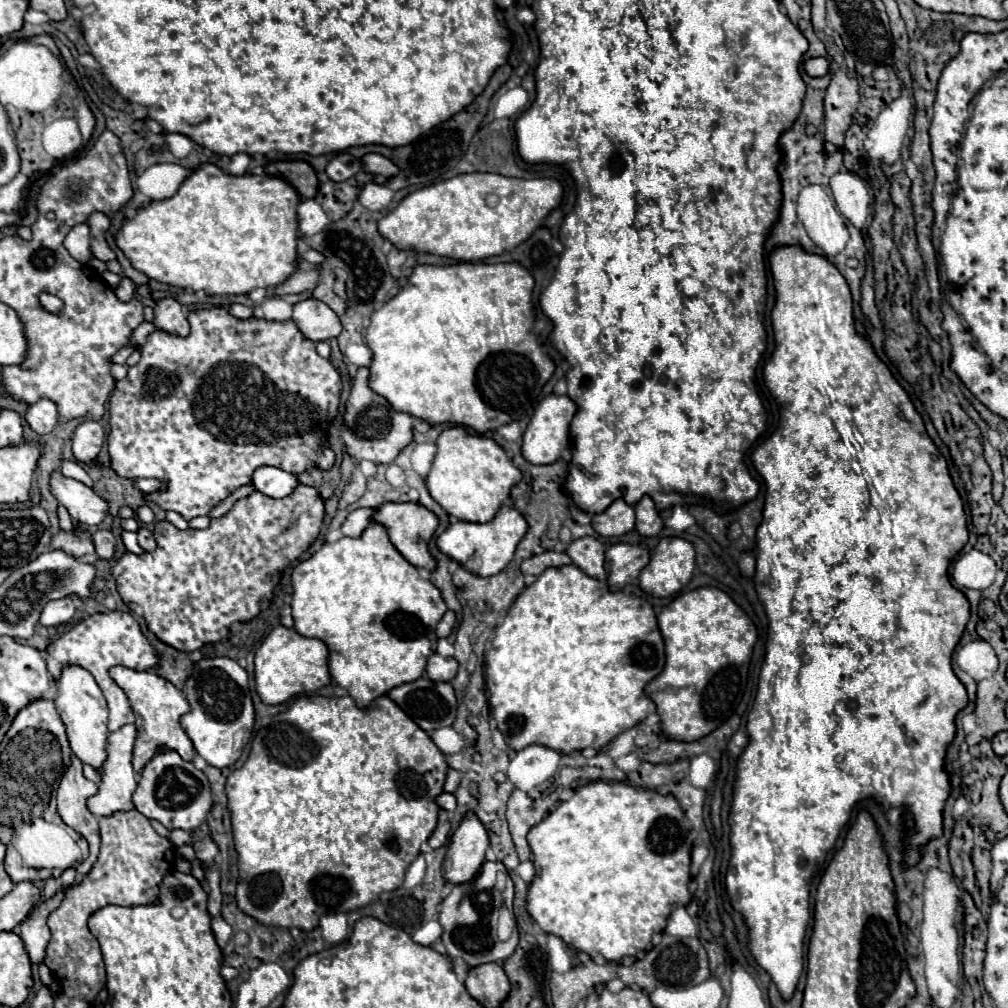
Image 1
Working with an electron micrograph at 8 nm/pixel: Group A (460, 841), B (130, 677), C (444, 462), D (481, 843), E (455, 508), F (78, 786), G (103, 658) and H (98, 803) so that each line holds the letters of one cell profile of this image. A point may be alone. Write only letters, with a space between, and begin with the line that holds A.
A D
B
C E
F
G
H

